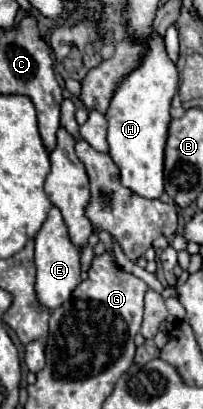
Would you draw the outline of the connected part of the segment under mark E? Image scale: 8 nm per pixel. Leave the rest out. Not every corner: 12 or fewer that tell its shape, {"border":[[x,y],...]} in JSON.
{"border":[[62,213],[36,235],[36,297],[52,311],[72,295],[80,251]]}

